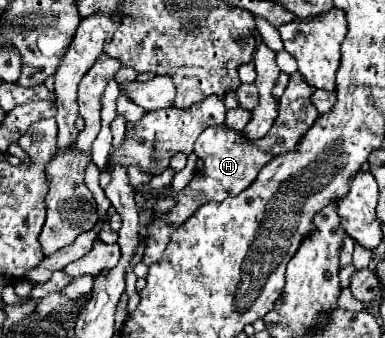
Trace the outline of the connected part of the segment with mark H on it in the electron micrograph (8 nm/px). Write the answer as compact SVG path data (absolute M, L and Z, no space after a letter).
M296 71L290 75L290 83L284 91L284 95L280 97L280 107L278 107L278 119L274 121L272 129L258 141L246 141L244 137L240 137L238 131L230 131L226 125L220 125L216 129L206 129L200 133L194 153L204 161L204 167L200 171L194 173L192 181L188 183L186 189L178 191L178 193L170 193L176 199L176 205L170 213L158 217L152 221L150 225L150 233L146 239L146 251L142 257L144 265L152 265L154 261L158 261L158 257L162 257L170 233L176 231L200 205L208 203L208 201L224 201L226 197L234 197L240 191L244 191L260 173L260 169L270 163L276 155L282 155L284 151L294 149L294 145L302 139L302 135L314 125L314 121L318 119L318 111L314 109L314 105L310 103L310 97L316 89L312 85L306 85L304 77Z

